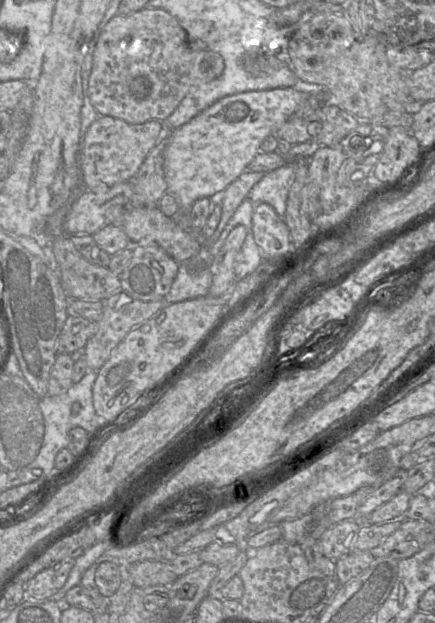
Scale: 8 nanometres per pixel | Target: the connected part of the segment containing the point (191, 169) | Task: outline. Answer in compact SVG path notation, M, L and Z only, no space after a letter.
M293 87L234 94L219 99L175 130L169 130L164 151L166 193L173 196L180 210L189 211L190 214L190 209L196 200L210 198L218 191L225 191L242 172L247 170L251 160L260 152L263 140L270 135L276 137L276 132L296 111L301 101L309 97L311 96Z

